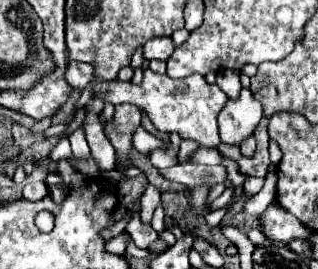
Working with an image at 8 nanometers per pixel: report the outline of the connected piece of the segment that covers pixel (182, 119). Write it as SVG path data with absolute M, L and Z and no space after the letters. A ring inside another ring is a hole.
M68 61L66 81L72 87L84 89L88 83L94 87L94 95L102 95L106 101L112 101L114 105L120 103L134 103L136 107L144 109L158 131L178 131L182 139L194 139L200 143L200 147L218 147L218 125L216 125L216 113L220 107L224 107L224 101L228 99L226 93L218 85L210 85L200 75L190 75L184 79L172 79L168 75L158 75L150 67L144 69L144 81L140 85L124 83L124 81L92 81L92 65Z

